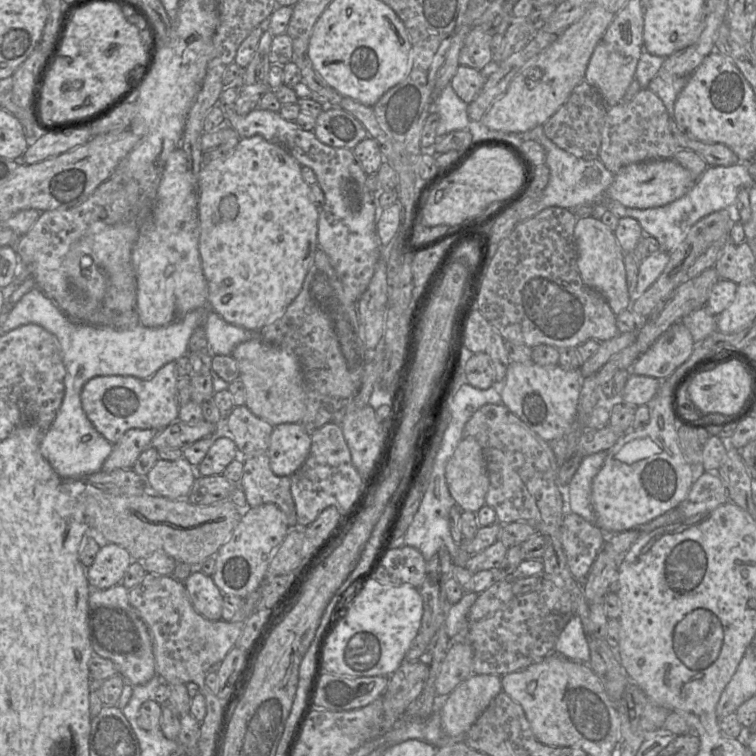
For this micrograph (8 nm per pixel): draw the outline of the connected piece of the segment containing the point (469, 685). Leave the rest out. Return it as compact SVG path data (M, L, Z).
M472 674L440 703L442 730L451 738L462 738L501 691L500 676Z

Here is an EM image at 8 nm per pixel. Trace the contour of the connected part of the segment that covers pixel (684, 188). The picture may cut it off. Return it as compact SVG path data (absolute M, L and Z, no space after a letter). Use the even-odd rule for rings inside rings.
M654 159L624 166L615 174L606 191L609 199L624 206L646 209L669 204L684 196L694 185L694 178L688 170L673 159Z

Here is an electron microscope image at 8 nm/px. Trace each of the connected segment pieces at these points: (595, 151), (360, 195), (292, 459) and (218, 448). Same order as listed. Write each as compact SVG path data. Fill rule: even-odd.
M585 80L572 91L566 102L544 124L545 135L559 148L585 160L599 157L601 131L609 106L600 93Z
M233 105L223 108L224 115L240 138L260 135L284 148L301 166L313 170L324 193L324 204L318 217L318 248L329 257L345 296L357 303L368 287L379 259L380 240L376 233L376 221L381 209L377 205L378 193L371 192L366 186L366 173L356 161L352 149L322 143L313 131L303 130L294 121L282 118L279 112L257 108L247 115L239 115Z
M300 423L274 426L267 449L270 467L278 476L291 476L306 461L311 448L311 435Z
M224 434L214 440L195 470L200 476L220 475L226 466L238 457L240 455L235 442Z

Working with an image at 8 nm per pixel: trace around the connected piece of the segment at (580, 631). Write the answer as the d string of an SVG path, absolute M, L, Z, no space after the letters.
M573 615L570 618L560 633L554 650L567 659L588 664L589 644L579 616Z

